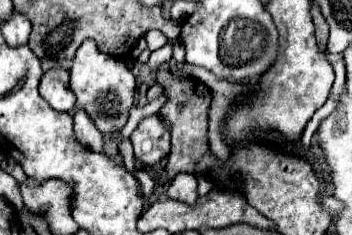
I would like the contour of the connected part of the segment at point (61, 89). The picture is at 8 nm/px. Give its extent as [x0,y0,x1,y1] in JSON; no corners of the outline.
[39,68,75,112]

